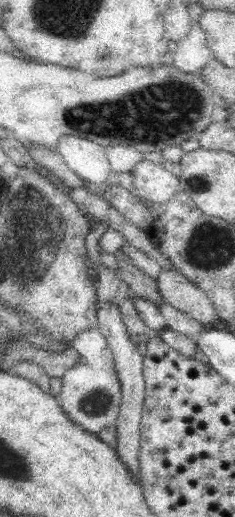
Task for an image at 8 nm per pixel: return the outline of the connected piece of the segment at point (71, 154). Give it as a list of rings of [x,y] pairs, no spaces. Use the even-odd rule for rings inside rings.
[[[73,135],[59,138],[58,152],[70,171],[83,181],[104,184],[112,178],[104,147],[88,139]]]

